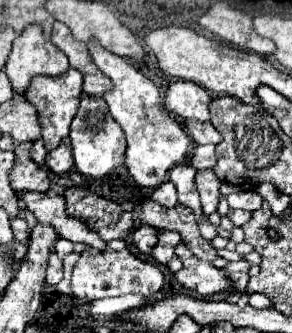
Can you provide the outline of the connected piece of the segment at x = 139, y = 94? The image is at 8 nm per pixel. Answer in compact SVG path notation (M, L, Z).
M90 42L88 48L94 64L114 84L112 92L106 92L106 96L102 98L106 100L106 104L110 106L110 114L126 134L126 168L130 176L142 188L158 188L174 166L186 164L190 160L196 142L184 132L184 124L176 120L170 112L166 112L160 88L148 76L144 76L138 68L128 64L128 60L108 52L100 44Z

